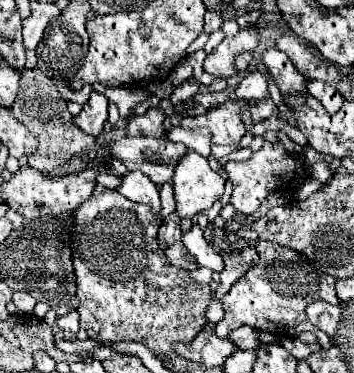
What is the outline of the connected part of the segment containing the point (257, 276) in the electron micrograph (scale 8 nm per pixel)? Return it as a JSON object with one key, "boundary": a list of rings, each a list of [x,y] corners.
{"boundary":[[[260,239],[256,249],[260,255],[260,263],[252,267],[244,277],[240,277],[240,281],[234,283],[232,289],[222,297],[226,313],[224,319],[216,323],[216,335],[230,337],[230,333],[242,325],[250,325],[268,333],[282,333],[284,337],[294,337],[302,331],[314,331],[318,333],[318,343],[322,345],[322,349],[328,349],[332,345],[330,337],[312,327],[306,317],[306,307],[318,299],[338,303],[338,297],[334,293],[336,279],[328,273],[320,273],[320,269],[310,259],[276,243]]]}

